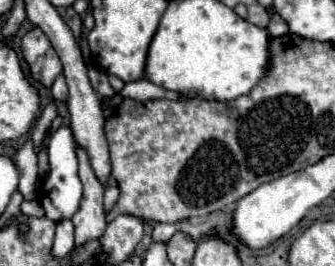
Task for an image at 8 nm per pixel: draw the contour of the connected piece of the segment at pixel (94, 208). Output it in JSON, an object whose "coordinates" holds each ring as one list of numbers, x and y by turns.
{"coordinates":[[76,147,78,163,80,163,80,179,84,185,84,199,80,205,80,211,72,217,72,223,76,227,76,245,82,245,90,239,96,239,102,235,106,227,106,217,102,209,102,195,104,185,94,175,94,169,90,167,90,159,84,147]]}

